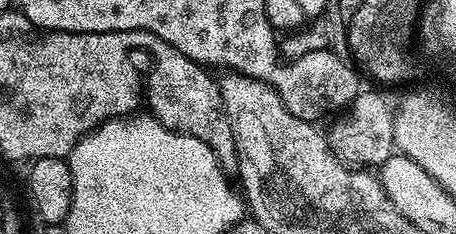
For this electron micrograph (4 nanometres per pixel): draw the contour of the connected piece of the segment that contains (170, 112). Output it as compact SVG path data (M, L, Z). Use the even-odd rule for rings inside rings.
M105 31L106 36L124 36L131 40L133 47L141 47L148 51L151 56L151 67L145 78L145 100L149 102L150 113L156 120L161 121L168 131L181 132L189 136L201 138L213 150L219 163L224 167L234 167L238 160L236 158L235 139L232 138L232 130L225 124L223 114L223 99L216 77L204 66L195 60L185 58L176 47L170 46L163 38L158 38L151 31Z

